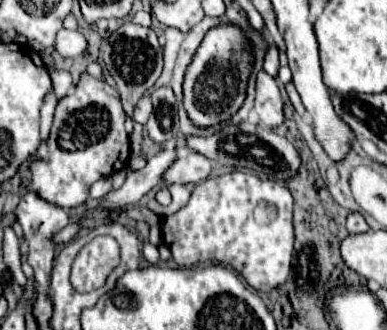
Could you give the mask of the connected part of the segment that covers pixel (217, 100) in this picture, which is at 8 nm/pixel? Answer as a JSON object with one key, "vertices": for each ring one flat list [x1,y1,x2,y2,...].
{"vertices":[[233,25,215,27,205,35,193,63,187,69,185,83,183,83,183,93,185,93,183,105,187,109,189,119,197,127,205,129,215,123,227,121,241,107,245,99,247,77,251,73,251,63,253,59,237,27]]}

